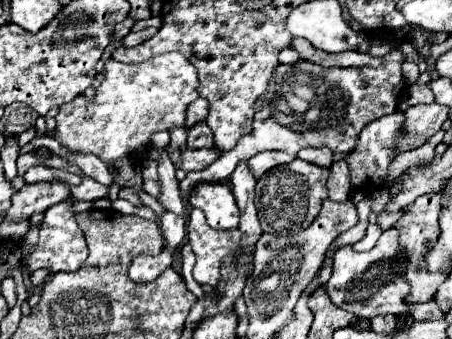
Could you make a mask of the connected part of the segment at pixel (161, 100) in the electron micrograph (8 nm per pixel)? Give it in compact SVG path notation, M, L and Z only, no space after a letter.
M162 53L154 55L140 63L120 63L114 59L106 61L106 79L96 89L94 99L86 99L84 95L78 95L70 103L64 103L60 107L60 113L56 117L56 139L66 145L72 151L78 153L94 153L102 161L110 163L120 157L132 157L138 153L138 149L150 143L152 131L168 129L172 125L184 125L186 107L198 99L198 75L196 69L190 65L190 61L180 53Z

